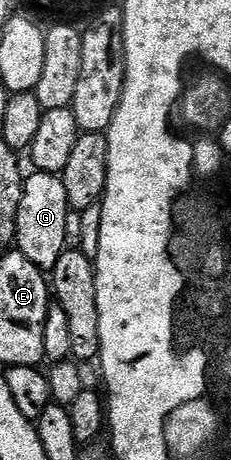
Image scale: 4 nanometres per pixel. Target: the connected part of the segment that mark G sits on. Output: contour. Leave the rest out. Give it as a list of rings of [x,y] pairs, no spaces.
[[[38,171],[31,179],[29,176],[22,189],[22,204],[18,206],[17,250],[40,270],[53,272],[54,266],[68,249],[66,234],[70,231],[70,215],[72,216],[72,208],[68,189],[57,174]]]

